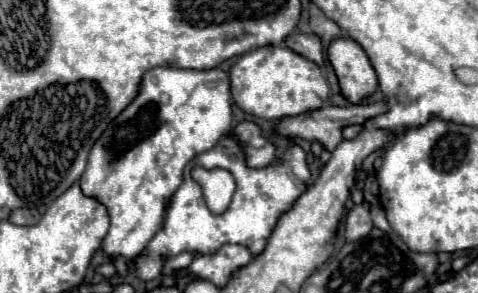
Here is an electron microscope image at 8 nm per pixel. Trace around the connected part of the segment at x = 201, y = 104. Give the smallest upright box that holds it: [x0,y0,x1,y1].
[80,68,232,258]

